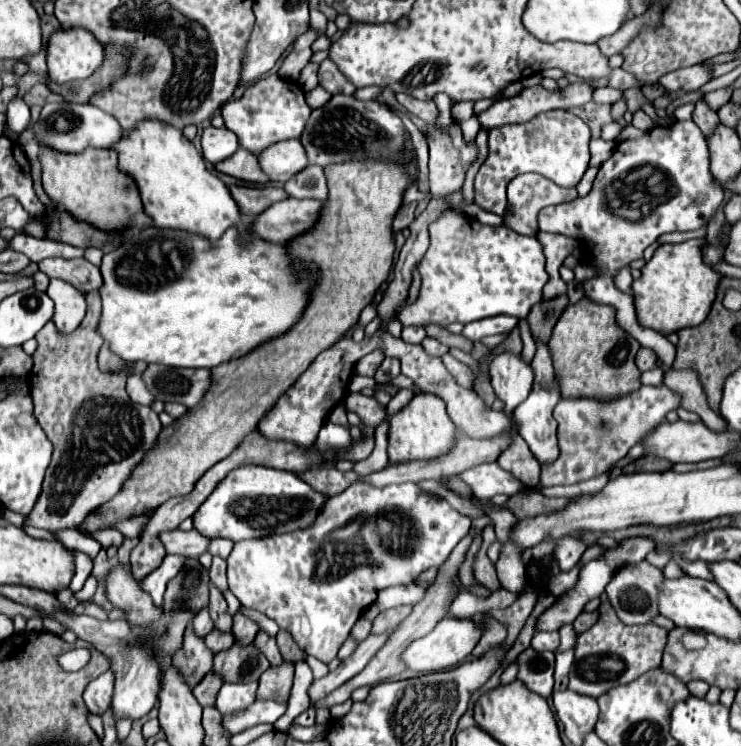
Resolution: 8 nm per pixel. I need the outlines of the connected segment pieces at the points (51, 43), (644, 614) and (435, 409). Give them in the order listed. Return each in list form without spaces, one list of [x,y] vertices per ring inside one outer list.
[[[83,27],[57,29],[47,41],[47,69],[55,83],[87,79],[103,63],[103,45]]]
[[[643,561],[643,563],[637,563],[637,567],[619,569],[619,575],[615,575],[615,579],[611,579],[605,593],[609,595],[609,601],[611,601],[617,617],[625,625],[647,625],[659,615],[659,607],[657,607],[659,605],[659,585],[663,583],[663,579],[665,579],[665,575],[661,569]]]
[[[417,393],[411,403],[389,417],[389,439],[387,439],[389,463],[407,463],[417,459],[433,459],[445,455],[457,443],[457,427],[451,423],[443,399],[433,393]]]

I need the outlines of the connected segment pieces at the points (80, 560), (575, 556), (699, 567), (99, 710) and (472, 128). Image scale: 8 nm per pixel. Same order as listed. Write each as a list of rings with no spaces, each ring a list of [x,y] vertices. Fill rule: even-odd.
[[[75,551],[75,575],[73,575],[73,581],[69,585],[69,589],[73,593],[81,591],[85,579],[91,575],[91,569],[93,569],[93,559],[89,555],[85,555],[85,553]]]
[[[563,537],[563,539],[557,539],[553,543],[557,545],[555,557],[557,557],[561,571],[569,571],[573,565],[577,565],[577,561],[581,559],[581,555],[587,549],[587,545],[575,537]]]
[[[675,555],[675,561],[685,569],[687,575],[691,577],[699,577],[699,579],[707,579],[707,581],[713,581],[713,573],[709,571],[707,563],[703,561],[695,561],[695,563],[683,563],[683,559],[679,555]]]
[[[111,671],[99,675],[99,679],[93,679],[83,693],[87,709],[95,715],[103,715],[105,711],[111,709],[111,697],[113,697],[113,675],[111,675]]]
[[[473,114],[467,121],[463,121],[460,124],[465,141],[474,141],[481,128],[477,119],[477,114]]]

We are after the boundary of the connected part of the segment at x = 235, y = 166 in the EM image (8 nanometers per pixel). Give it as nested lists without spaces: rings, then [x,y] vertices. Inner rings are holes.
[[[237,149],[235,155],[227,157],[225,161],[219,161],[215,165],[219,173],[231,175],[241,181],[251,181],[251,183],[267,183],[267,177],[263,177],[263,171],[257,163],[257,155],[251,155],[251,151]]]

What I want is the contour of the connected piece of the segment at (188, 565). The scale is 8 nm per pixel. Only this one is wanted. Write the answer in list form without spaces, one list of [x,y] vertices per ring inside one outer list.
[[[187,559],[175,579],[167,583],[163,609],[193,609],[199,611],[209,599],[209,571],[197,561]]]

